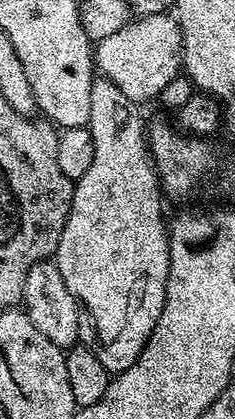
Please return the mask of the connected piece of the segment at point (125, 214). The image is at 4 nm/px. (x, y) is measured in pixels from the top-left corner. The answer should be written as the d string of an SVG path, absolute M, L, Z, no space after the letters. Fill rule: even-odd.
M94 79L87 127L95 146L95 158L91 158L87 174L73 185L73 205L55 257L59 274L63 274L63 282L67 282L67 290L71 290L84 313L88 335L89 332L93 335L87 340L89 348L110 374L130 368L143 346L147 346L147 338L151 338L151 330L155 330L155 322L159 322L159 314L163 314L169 281L167 216L165 220L161 213L163 189L149 150L147 120L141 117L141 111L142 105L129 100L115 82Z

